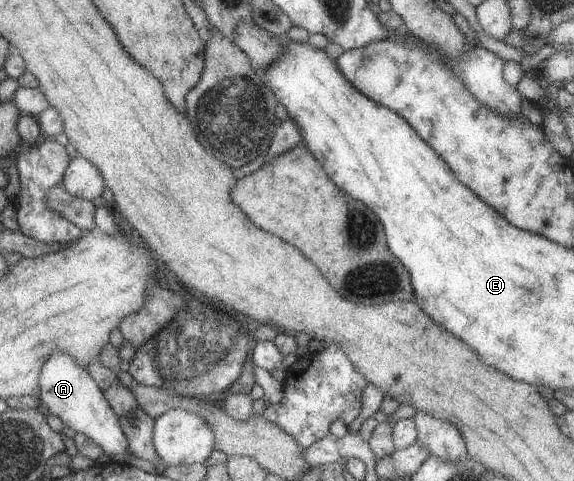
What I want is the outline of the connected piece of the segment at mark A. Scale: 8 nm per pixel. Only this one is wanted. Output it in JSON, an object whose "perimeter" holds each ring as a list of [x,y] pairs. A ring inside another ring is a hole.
{"perimeter":[[[59,349],[51,351],[51,355],[41,367],[39,391],[40,399],[51,414],[61,419],[65,426],[73,431],[87,435],[103,449],[104,461],[131,464],[129,443],[123,434],[118,416],[107,402],[103,391],[99,389],[97,381],[91,378],[91,373],[85,367],[77,365],[77,359],[73,359],[71,353],[63,353]]]}

